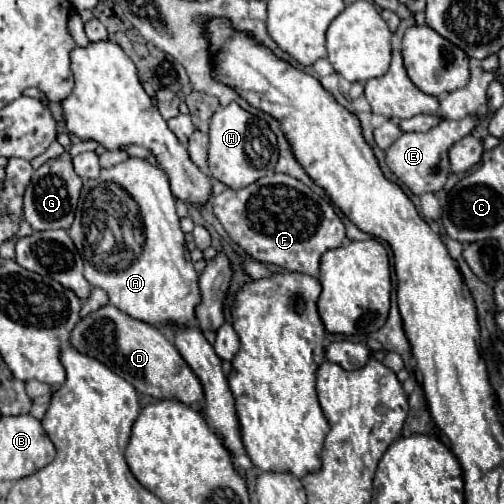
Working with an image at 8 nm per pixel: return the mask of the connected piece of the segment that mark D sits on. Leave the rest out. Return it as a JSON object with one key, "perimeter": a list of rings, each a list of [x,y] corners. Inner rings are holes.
{"perimeter":[[[112,304],[100,308],[92,316],[82,318],[82,322],[78,322],[72,330],[70,342],[76,350],[100,360],[112,372],[126,378],[142,394],[148,394],[152,398],[176,396],[184,404],[196,404],[204,400],[204,388],[198,376],[184,362],[176,346],[170,342],[168,334],[152,324],[134,320]]]}

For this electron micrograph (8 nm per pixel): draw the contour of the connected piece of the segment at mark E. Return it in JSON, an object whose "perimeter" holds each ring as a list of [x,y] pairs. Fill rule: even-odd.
{"perimeter":[[[468,116],[468,120],[442,120],[438,122],[434,128],[430,128],[428,132],[414,132],[414,134],[402,134],[396,144],[392,144],[386,150],[386,166],[392,170],[392,174],[402,180],[412,194],[420,196],[426,192],[438,192],[444,188],[444,180],[446,174],[450,172],[450,168],[440,166],[440,158],[442,154],[448,152],[448,148],[456,142],[462,140],[466,134],[470,134],[474,128],[478,126],[478,120],[472,120],[472,116]]]}

